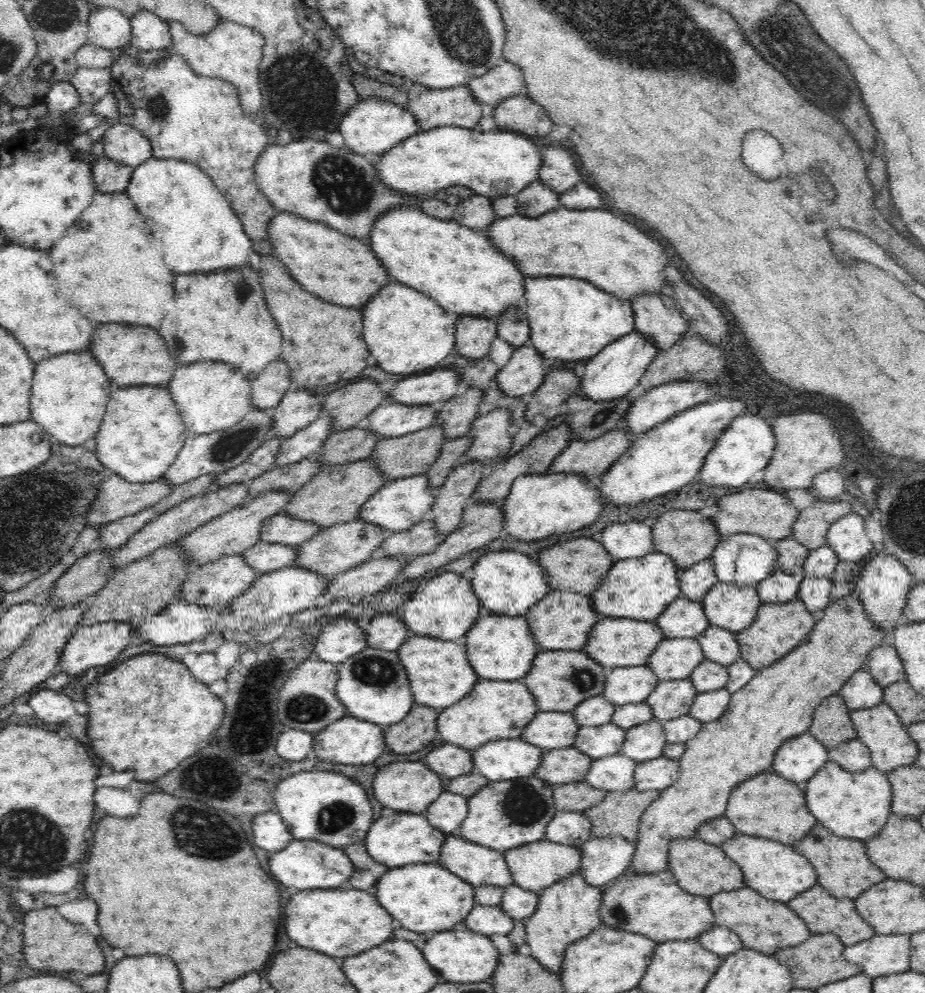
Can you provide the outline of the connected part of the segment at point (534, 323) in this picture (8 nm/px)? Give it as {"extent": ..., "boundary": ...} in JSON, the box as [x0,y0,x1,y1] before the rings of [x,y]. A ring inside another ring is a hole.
{"extent":[524,277,636,362],"boundary":[[[576,277],[528,278],[524,284],[529,338],[545,359],[586,362],[617,338],[636,331],[631,302]]]}

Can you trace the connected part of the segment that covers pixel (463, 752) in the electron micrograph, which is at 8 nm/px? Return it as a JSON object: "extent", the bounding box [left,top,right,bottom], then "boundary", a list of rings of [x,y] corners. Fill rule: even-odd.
{"extent":[425,743,472,778],"boundary":[[[443,743],[425,756],[425,765],[444,778],[456,778],[472,772],[471,750],[450,743]]]}

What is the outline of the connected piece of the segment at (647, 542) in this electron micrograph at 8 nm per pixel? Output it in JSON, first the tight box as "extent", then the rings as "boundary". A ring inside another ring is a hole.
{"extent":[595,521,655,561],"boundary":[[[639,521],[612,524],[595,535],[614,561],[640,558],[655,551],[652,528]]]}

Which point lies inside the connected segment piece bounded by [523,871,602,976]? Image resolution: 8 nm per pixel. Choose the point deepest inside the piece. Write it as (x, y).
(568, 911)

